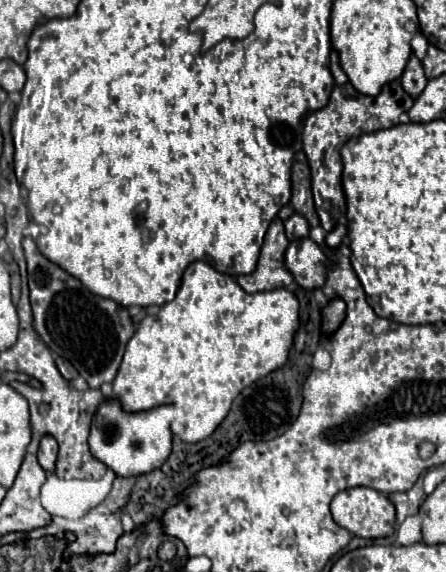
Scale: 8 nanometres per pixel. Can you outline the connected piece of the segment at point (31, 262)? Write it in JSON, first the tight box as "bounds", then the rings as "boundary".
{"bounds":[23,236,135,388],"boundary":[[[27,236],[23,240],[23,250],[25,250],[25,258],[27,258],[27,270],[29,270],[29,292],[31,292],[31,308],[33,308],[33,324],[35,330],[39,332],[39,336],[43,338],[43,342],[61,358],[67,358],[77,372],[87,380],[87,384],[91,388],[101,388],[103,382],[111,382],[119,370],[125,346],[129,342],[129,338],[135,332],[135,326],[129,318],[127,308],[119,306],[113,300],[107,298],[99,298],[95,294],[91,294],[77,278],[69,276],[65,270],[61,270],[57,264],[49,262],[35,246],[35,240],[31,236]]]}

